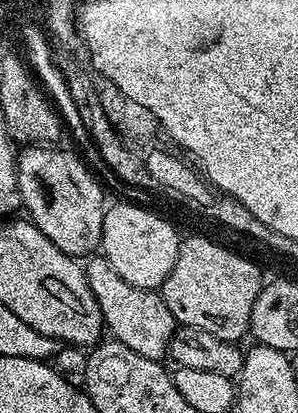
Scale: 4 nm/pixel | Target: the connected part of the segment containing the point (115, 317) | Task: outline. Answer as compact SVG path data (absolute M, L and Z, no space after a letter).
M103 254L90 255L83 267L91 294L95 294L95 302L99 302L108 335L123 346L135 350L135 354L143 354L143 358L164 361L171 338L179 325L171 310L167 310L167 302L163 302L160 291L136 288L123 282Z

